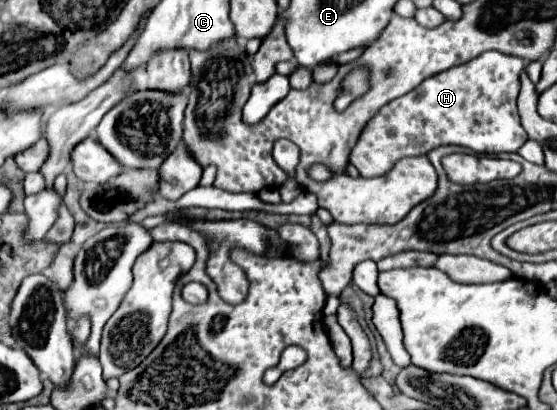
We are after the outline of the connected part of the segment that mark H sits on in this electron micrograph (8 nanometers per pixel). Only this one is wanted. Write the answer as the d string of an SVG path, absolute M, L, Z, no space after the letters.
M492 50L424 80L406 96L386 104L366 124L350 154L350 164L358 168L360 176L374 178L390 172L400 158L420 156L446 144L464 146L478 154L518 152L528 138L516 110L518 76L524 64L522 58Z

